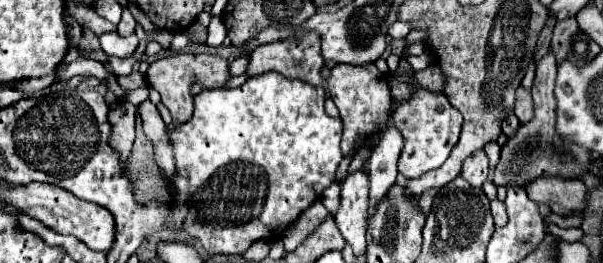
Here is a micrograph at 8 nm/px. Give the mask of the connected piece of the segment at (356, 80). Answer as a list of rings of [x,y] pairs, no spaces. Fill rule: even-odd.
[[[337,64],[335,68],[331,68],[331,74],[327,78],[327,90],[335,106],[339,108],[343,120],[343,140],[341,140],[343,154],[347,156],[355,148],[355,142],[359,140],[361,134],[375,136],[373,138],[373,148],[375,148],[379,142],[379,132],[387,126],[387,110],[391,106],[387,76],[381,74],[375,68],[375,64],[367,64],[367,66]]]

